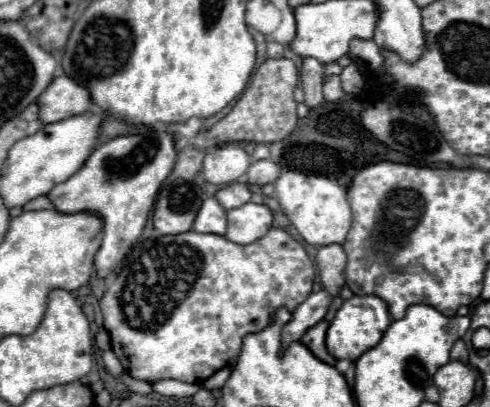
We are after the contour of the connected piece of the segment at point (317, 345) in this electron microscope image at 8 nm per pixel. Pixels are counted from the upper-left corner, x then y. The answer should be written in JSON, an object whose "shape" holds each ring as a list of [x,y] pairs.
{"shape":[[[325,321],[317,323],[315,327],[311,327],[311,329],[303,335],[301,343],[303,343],[317,359],[321,359],[321,361],[325,361],[325,363],[329,363],[329,365],[335,365],[337,359],[331,357],[329,351],[327,351],[327,347],[325,347],[325,333],[327,333],[327,327],[329,327],[329,325],[327,325]]]}

